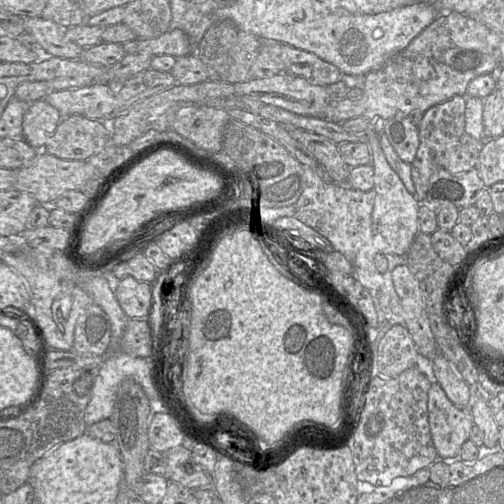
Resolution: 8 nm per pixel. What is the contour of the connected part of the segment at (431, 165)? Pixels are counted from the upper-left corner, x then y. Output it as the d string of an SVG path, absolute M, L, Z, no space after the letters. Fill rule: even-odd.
M454 96L429 108L423 114L418 126L420 143L415 159L411 163L414 196L421 204L425 202L429 180L436 168L444 168L452 174L476 168L483 141L476 140L466 133L465 108L465 96Z

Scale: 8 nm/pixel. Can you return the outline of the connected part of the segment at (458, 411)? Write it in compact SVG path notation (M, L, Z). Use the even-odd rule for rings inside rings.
M433 382L428 392L428 422L430 434L439 459L459 459L460 450L464 442L469 440L474 426L472 417L467 409L457 407L445 394L442 387Z

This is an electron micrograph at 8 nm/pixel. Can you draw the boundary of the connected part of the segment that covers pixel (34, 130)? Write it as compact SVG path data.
M45 99L31 103L23 118L23 139L42 151L61 120L61 114Z

